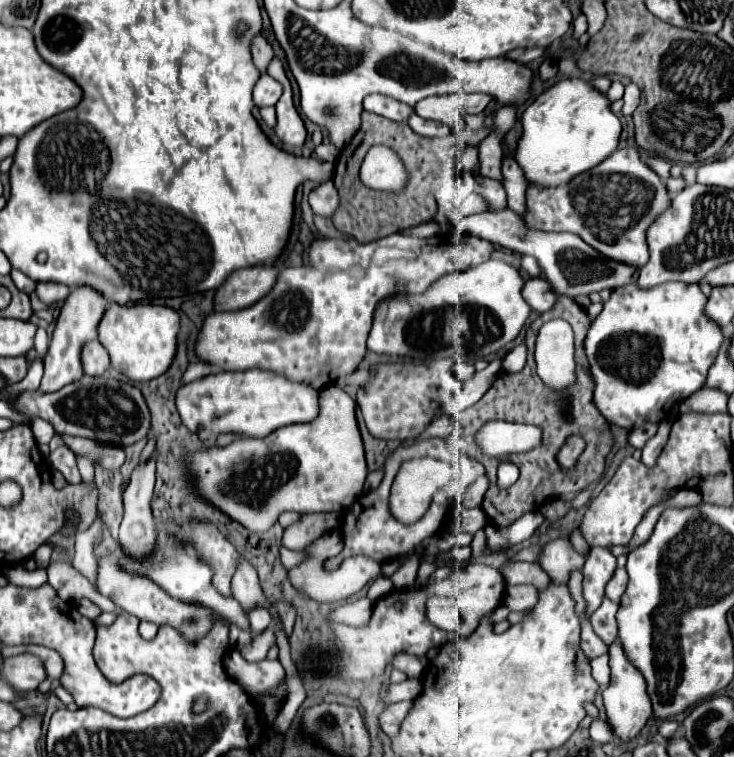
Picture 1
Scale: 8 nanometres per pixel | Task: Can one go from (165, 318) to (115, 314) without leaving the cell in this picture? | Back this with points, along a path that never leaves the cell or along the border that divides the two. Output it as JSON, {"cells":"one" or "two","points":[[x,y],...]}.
{"cells":"one","points":[[139,310]]}

